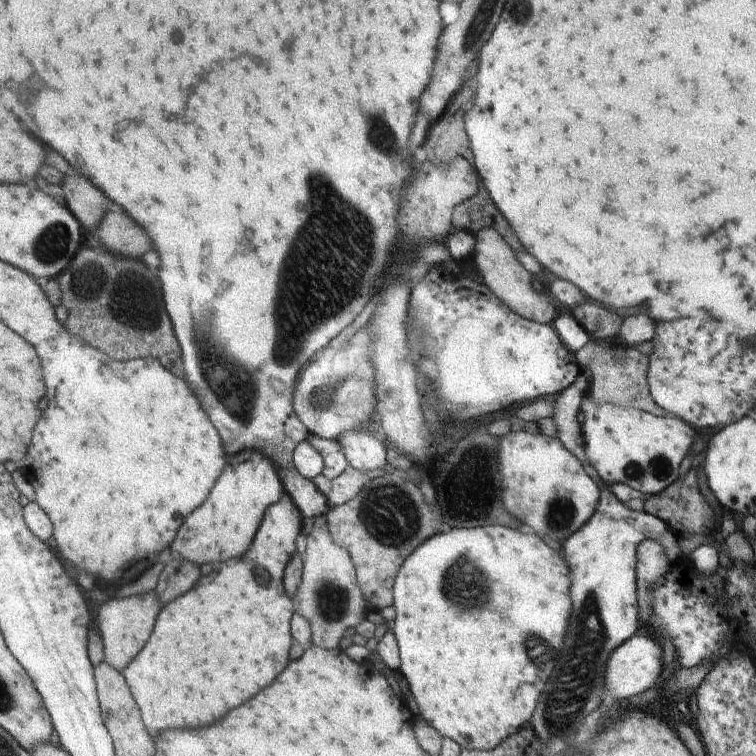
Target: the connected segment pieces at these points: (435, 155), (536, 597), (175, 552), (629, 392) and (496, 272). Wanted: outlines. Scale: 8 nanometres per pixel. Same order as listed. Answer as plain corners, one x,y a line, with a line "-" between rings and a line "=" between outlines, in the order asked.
458,109
454,115
445,114
429,126
424,144
429,161
451,162
455,157
463,157
473,162
474,152
466,131
465,114
=
483,526
473,530
455,528
451,532
437,533
421,544
404,562
394,582
393,607
396,610
396,618
390,626
400,646
401,674
407,679
409,690
420,710
418,718
423,718
443,737
458,742
462,748
468,750
493,750
531,724
541,695
545,692
545,684
548,684
555,670
555,658
558,658
559,653
564,649
565,636
569,632
573,610
571,576
570,564
562,552
547,546
537,534
523,534
519,530
505,528
505,526
=
255,451
228,455
228,465
225,466
224,473
219,477
209,498
185,520
169,553
175,561
188,560
199,566
211,564
212,567
232,558
241,558
251,548
269,506
279,502
284,492
283,479
276,469
276,464
267,455
=
591,340
577,354
581,370
587,369
593,373
589,394
599,404
611,403
616,407
635,407
646,413
665,417
669,415
654,403
651,391
648,389
648,358
635,347
615,344
613,340
=
494,228
476,232
475,268
483,282
525,320
548,324
553,317
553,306
532,286
534,276
517,258
516,250

